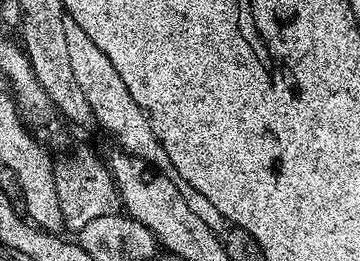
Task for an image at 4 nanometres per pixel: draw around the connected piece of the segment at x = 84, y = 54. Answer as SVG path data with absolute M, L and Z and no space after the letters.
M65 17L64 27L66 28L66 49L70 52L70 68L74 68L78 85L82 87L82 92L86 92L86 100L90 100L90 108L96 114L96 122L104 125L116 137L116 142L120 145L117 147L121 151L133 154L134 157L140 158L145 164L167 176L176 185L178 192L182 192L186 204L190 204L192 211L210 229L217 232L223 231L226 219L222 216L222 212L218 212L218 208L214 208L214 204L210 204L210 200L206 200L206 196L202 196L198 188L190 188L190 184L186 184L186 180L178 176L178 168L170 164L166 156L166 148L162 148L158 136L154 136L154 128L144 115L144 109L139 106L138 100L134 100L134 96L130 96L126 84L122 84L122 76L119 72L114 72L114 64L110 64L106 52L102 52L102 48L98 48L98 44L94 44L94 40L90 40L90 36L86 36L85 30L78 28L78 24L74 24L72 18Z

